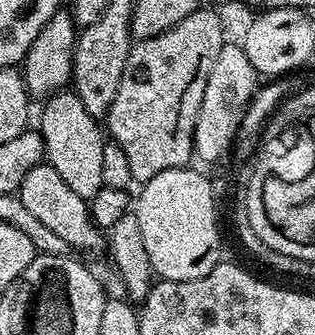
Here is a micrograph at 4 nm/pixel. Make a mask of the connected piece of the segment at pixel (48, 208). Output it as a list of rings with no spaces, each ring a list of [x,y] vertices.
[[[41,162],[24,174],[23,182],[16,191],[16,195],[22,199],[24,206],[28,206],[28,211],[48,230],[54,231],[60,238],[64,238],[67,249],[78,252],[98,252],[104,248],[104,232],[94,225],[94,220],[90,216],[90,205],[80,194],[74,193],[64,178],[56,174],[52,165]]]

